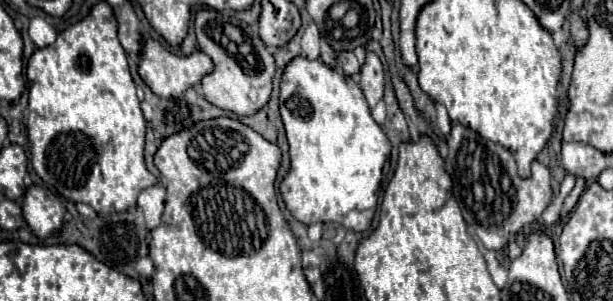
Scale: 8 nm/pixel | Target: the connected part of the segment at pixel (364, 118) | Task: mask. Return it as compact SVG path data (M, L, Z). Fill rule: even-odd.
M299 56L283 74L279 98L291 154L291 168L281 182L287 210L305 226L337 222L351 232L369 230L391 144L371 118L359 84L323 62Z

